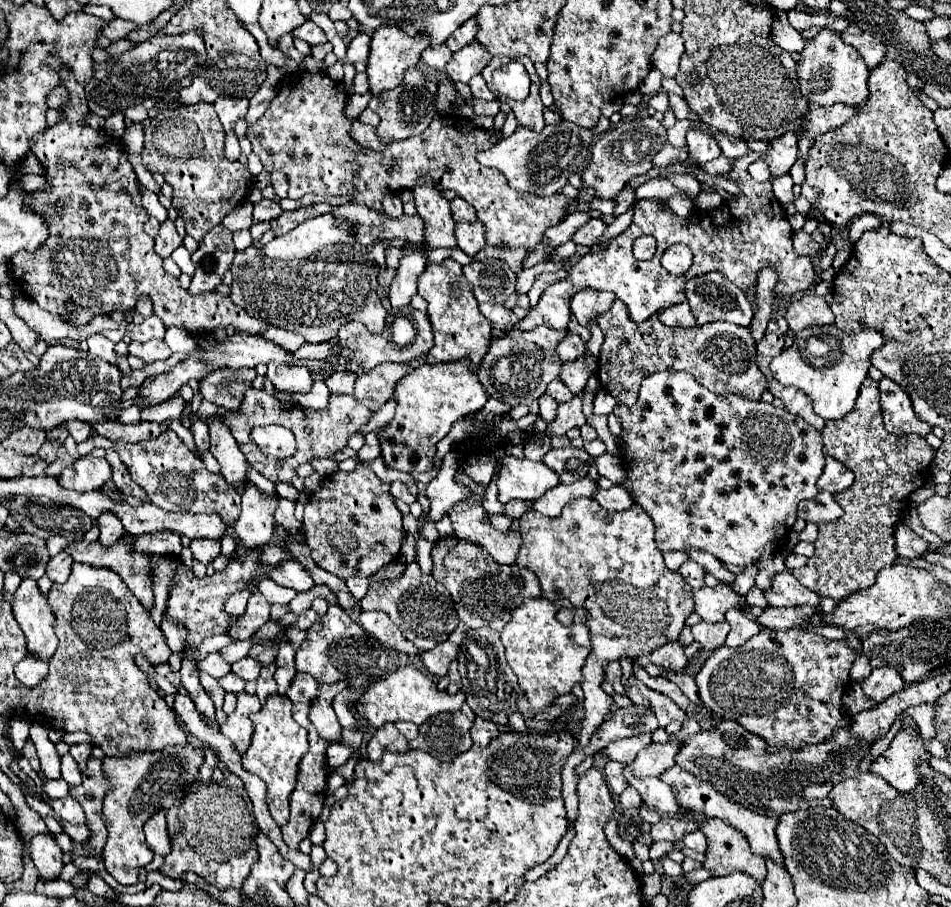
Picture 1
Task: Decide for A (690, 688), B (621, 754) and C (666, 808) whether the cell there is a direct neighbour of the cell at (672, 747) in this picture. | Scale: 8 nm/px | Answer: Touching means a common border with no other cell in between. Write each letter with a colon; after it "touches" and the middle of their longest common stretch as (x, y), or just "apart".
A: apart
B: touches (640, 751)
C: touches (639, 776)

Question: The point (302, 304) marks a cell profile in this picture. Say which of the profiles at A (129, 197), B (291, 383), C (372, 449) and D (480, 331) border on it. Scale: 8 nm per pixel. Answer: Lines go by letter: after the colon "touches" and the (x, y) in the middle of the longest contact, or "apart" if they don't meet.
A: touches (248, 312)
B: apart
C: apart
D: touches (429, 318)

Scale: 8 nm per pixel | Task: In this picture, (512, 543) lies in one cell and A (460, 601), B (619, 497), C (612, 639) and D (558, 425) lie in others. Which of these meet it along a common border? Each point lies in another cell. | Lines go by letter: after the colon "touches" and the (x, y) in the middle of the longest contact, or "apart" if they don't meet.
A: touches (484, 548)
B: apart
C: touches (520, 546)
D: apart

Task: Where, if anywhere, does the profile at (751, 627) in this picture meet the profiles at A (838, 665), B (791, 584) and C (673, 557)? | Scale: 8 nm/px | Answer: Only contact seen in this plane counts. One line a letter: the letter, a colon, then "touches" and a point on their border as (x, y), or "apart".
A: touches (744, 643)
B: apart
C: apart

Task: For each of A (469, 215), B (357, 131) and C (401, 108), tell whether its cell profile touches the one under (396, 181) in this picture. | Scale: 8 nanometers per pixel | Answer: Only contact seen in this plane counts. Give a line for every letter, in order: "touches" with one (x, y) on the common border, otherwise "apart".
A: touches (472, 205)
B: touches (361, 144)
C: touches (414, 135)

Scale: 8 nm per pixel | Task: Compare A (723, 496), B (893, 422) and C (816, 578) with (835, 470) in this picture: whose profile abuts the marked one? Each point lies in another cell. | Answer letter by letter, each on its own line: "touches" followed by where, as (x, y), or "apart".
A: touches (820, 473)
B: apart
C: touches (844, 466)

